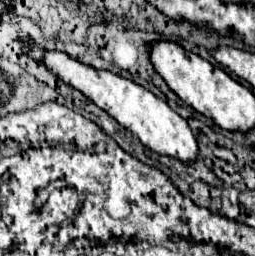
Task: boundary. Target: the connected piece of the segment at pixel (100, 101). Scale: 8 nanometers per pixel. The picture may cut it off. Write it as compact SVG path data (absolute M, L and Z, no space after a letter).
M29 47L29 53L37 61L47 63L47 67L57 77L61 77L65 83L69 83L71 87L81 91L99 109L107 111L121 127L129 129L145 147L149 147L157 155L167 155L167 157L179 159L185 165L191 165L199 159L197 139L195 139L191 127L187 125L187 121L183 117L179 117L165 101L155 97L151 91L147 91L141 85L137 85L129 79L123 79L111 71L97 71L89 65L83 65L77 59L71 59L69 55L59 53L59 51L41 51L39 47Z

